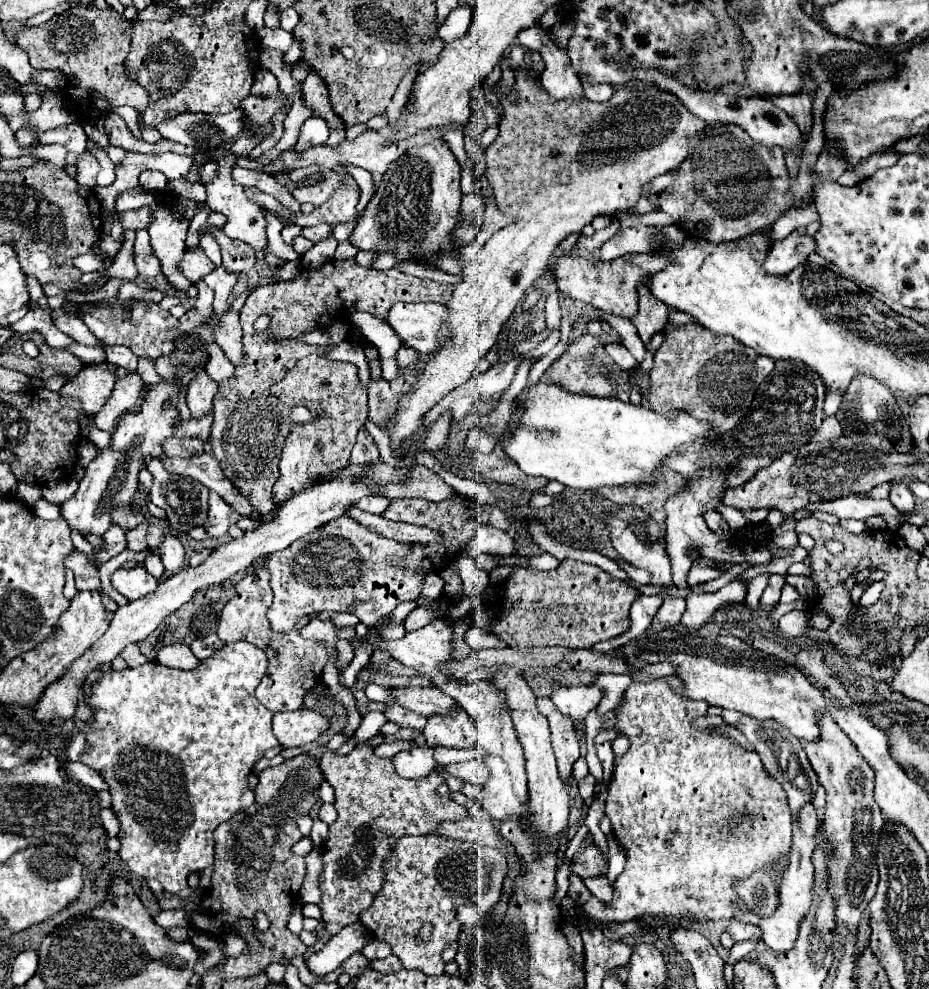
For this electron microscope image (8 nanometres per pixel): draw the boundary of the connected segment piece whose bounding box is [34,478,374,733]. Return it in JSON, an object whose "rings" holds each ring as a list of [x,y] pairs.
{"rings":[[[348,478],[344,480],[334,480],[328,484],[316,484],[300,494],[296,494],[292,500],[288,500],[286,504],[282,504],[282,508],[276,510],[276,516],[270,518],[268,522],[262,522],[256,530],[246,532],[242,538],[230,540],[226,544],[220,544],[216,550],[212,550],[212,554],[198,564],[196,568],[184,566],[184,570],[168,576],[166,580],[162,580],[158,584],[158,588],[154,592],[150,592],[148,596],[130,602],[122,608],[118,608],[114,612],[112,624],[110,628],[104,632],[102,638],[98,638],[70,668],[68,672],[58,680],[52,682],[46,692],[42,694],[36,710],[34,710],[34,718],[40,722],[50,722],[52,718],[64,718],[64,720],[73,719],[80,732],[86,733],[87,724],[75,716],[76,698],[78,698],[78,688],[82,686],[82,682],[86,680],[86,676],[92,670],[100,670],[104,664],[110,664],[128,644],[132,642],[140,642],[144,640],[148,634],[152,634],[158,624],[168,618],[172,612],[176,612],[182,604],[186,604],[194,592],[208,588],[210,584],[228,580],[230,576],[244,572],[248,566],[252,566],[258,558],[266,558],[276,550],[284,550],[288,548],[294,540],[306,536],[308,532],[312,532],[314,528],[318,528],[320,524],[326,524],[328,520],[334,520],[336,516],[342,516],[348,506],[352,506],[356,500],[374,494],[372,488],[366,482],[352,482]]]}

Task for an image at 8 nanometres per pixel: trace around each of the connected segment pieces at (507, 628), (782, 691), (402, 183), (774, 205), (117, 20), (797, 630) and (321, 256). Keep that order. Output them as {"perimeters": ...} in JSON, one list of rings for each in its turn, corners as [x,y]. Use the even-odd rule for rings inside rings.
{"perimeters":[[[[563,560],[552,572],[514,568],[508,582],[500,584],[498,602],[490,606],[496,618],[494,634],[512,648],[592,648],[600,640],[628,632],[630,606],[636,596],[638,590],[634,586],[580,561]],[[502,608],[508,612],[502,614]]],[[[664,628],[664,630],[642,634],[640,638],[636,638],[636,644],[638,644],[636,656],[642,658],[644,662],[648,662],[648,664],[670,662],[676,666],[674,676],[682,682],[684,696],[690,700],[704,700],[712,706],[736,710],[736,712],[748,714],[756,720],[772,718],[772,720],[780,722],[784,728],[788,728],[800,740],[816,740],[816,734],[818,734],[816,720],[820,720],[820,716],[830,716],[828,708],[826,708],[828,702],[824,700],[822,692],[812,690],[812,684],[792,664],[788,664],[776,656],[768,656],[760,650],[754,650],[740,638],[734,638],[734,636],[710,638],[710,636],[700,636],[694,630],[688,632],[688,630]]],[[[434,140],[424,146],[414,146],[388,166],[348,242],[356,250],[368,252],[372,252],[372,244],[396,248],[400,262],[426,260],[428,252],[450,246],[460,216],[460,198],[460,164],[448,144]],[[382,234],[386,238],[384,242],[380,240]]],[[[706,124],[702,132],[692,134],[690,148],[686,160],[674,168],[678,178],[664,188],[660,194],[660,210],[674,218],[674,224],[684,234],[696,234],[696,222],[706,224],[704,236],[712,242],[724,240],[738,240],[750,236],[754,232],[770,228],[780,214],[788,208],[788,188],[790,188],[790,174],[786,170],[784,152],[780,148],[766,148],[756,144],[740,126],[736,124]]],[[[76,4],[40,26],[20,28],[16,32],[16,44],[28,54],[32,68],[62,70],[68,76],[66,94],[80,120],[90,120],[96,112],[92,108],[92,94],[96,92],[104,94],[112,106],[128,104],[138,112],[144,112],[148,106],[148,92],[124,72],[124,58],[130,52],[130,26],[132,24],[122,20],[112,8],[98,10],[88,4]]],[[[791,611],[779,620],[779,630],[787,637],[797,637],[804,634],[807,629],[807,615],[804,611]]],[[[331,235],[327,239],[315,243],[314,246],[302,257],[302,266],[310,268],[319,268],[324,263],[333,259],[337,240]]]]}

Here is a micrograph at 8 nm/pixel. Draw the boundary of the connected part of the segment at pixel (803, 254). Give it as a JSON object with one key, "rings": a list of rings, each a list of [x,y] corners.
{"rings":[[[798,228],[788,238],[774,242],[763,268],[766,272],[776,274],[776,276],[788,274],[798,264],[806,262],[808,254],[814,252],[814,248],[816,248],[816,240],[806,234],[806,228]]]}

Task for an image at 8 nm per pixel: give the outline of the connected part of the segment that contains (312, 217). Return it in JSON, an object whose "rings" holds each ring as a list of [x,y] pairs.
{"rings":[[[340,166],[334,168],[334,172],[340,176],[340,188],[332,192],[332,196],[318,208],[312,210],[312,214],[296,214],[294,224],[298,226],[316,226],[316,224],[342,224],[350,222],[356,214],[356,202],[358,202],[358,184],[356,180]]]}

